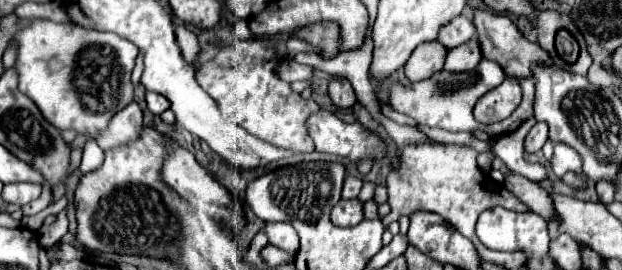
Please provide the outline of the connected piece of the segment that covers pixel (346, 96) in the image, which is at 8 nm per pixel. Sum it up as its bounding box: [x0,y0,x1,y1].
[328,78,356,108]

